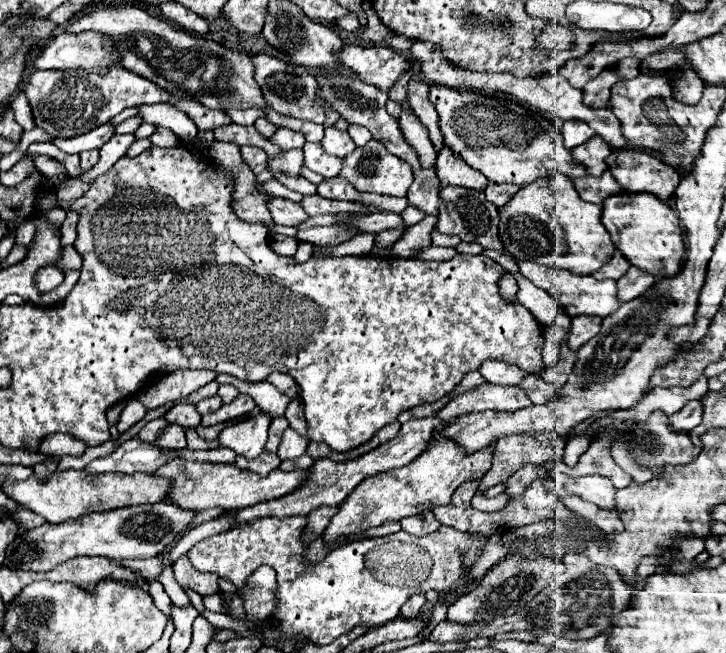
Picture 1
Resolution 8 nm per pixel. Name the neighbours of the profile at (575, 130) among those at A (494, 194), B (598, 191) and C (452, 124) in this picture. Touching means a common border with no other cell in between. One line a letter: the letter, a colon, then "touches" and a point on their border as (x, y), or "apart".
A: apart
B: apart
C: touches (563, 142)

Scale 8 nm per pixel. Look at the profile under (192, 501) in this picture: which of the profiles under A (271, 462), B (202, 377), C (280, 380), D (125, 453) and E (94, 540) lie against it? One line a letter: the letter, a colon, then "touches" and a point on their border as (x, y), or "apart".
A: touches (254, 471)
B: apart
C: apart
D: touches (166, 463)
E: touches (182, 507)

